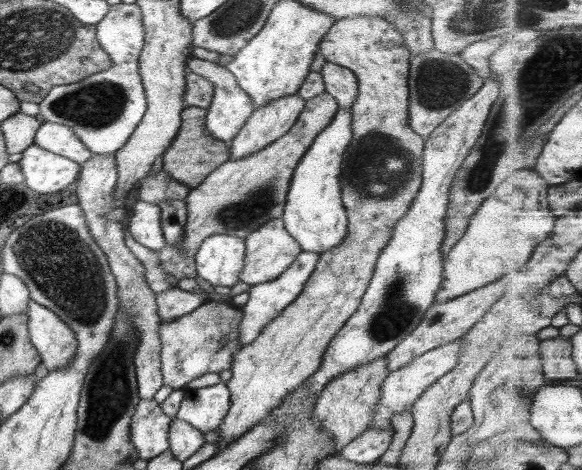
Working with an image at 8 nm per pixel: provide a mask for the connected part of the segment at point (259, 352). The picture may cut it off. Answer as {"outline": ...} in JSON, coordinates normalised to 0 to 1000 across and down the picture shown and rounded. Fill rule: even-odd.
{"outline":[[[660,36],[588,38],[577,43],[558,70],[546,111],[562,132],[603,149],[615,168],[613,213],[607,217],[607,230],[601,234],[605,300],[589,326],[582,370],[589,438],[598,464],[596,498],[584,521],[550,540],[541,574],[531,596],[526,596],[519,623],[512,626],[469,685],[462,685],[435,728],[418,734],[402,753],[395,783],[399,800],[387,813],[397,836],[397,864],[385,896],[375,906],[376,960],[421,923],[433,904],[466,885],[467,872],[552,779],[562,734],[620,647],[655,534],[672,511],[682,472],[699,455],[725,391],[730,298],[703,268],[701,168],[706,119],[692,74]]]}

